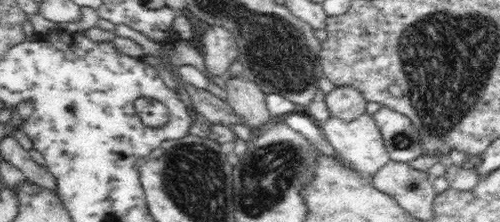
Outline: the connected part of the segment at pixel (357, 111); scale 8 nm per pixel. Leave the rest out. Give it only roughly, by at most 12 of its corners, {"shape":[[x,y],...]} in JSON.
{"shape":[[334,87],[325,96],[330,116],[346,121],[366,113],[364,95]]}

